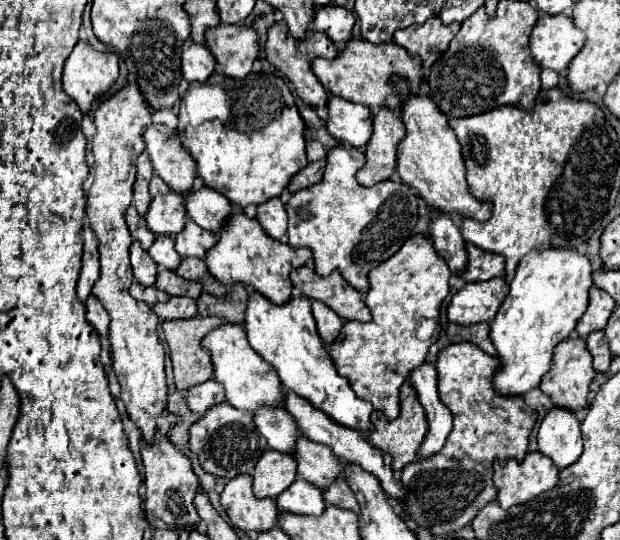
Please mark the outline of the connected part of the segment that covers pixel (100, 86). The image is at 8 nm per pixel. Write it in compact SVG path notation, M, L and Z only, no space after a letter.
M77 42L71 56L65 62L63 70L63 92L81 108L83 114L89 114L93 102L97 102L117 80L119 76L119 62L117 54L103 54L93 50L87 42Z

